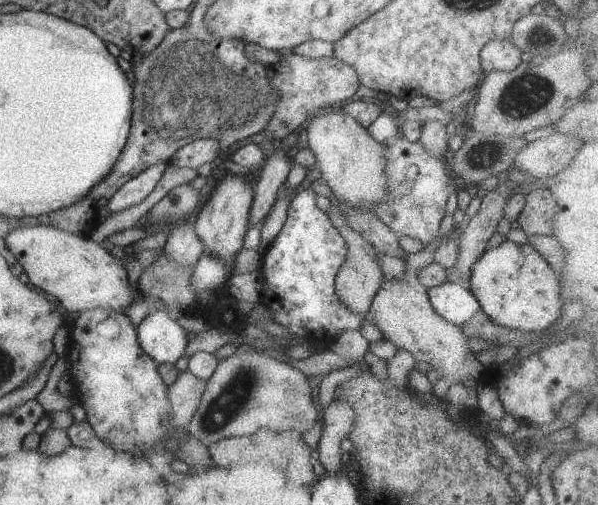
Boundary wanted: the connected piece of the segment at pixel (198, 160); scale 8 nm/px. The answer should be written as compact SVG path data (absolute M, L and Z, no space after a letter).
M216 138L192 140L174 152L171 163L181 168L196 170L204 163L215 163L220 149Z

